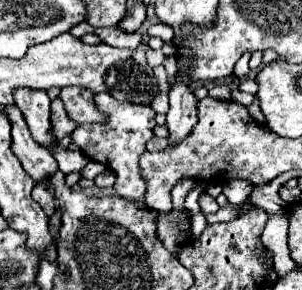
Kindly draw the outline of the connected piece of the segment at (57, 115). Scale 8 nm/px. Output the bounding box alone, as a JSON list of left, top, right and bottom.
[51,98,77,140]

